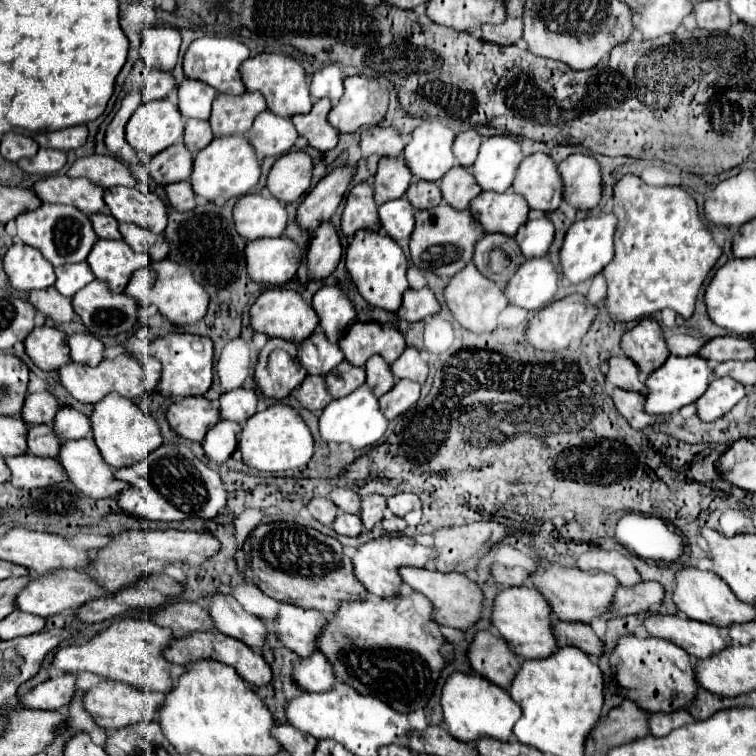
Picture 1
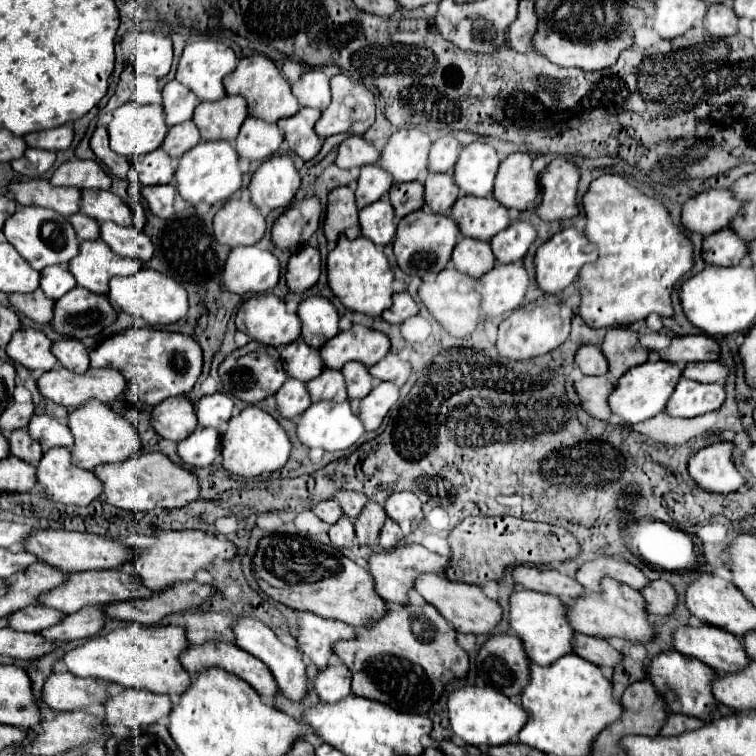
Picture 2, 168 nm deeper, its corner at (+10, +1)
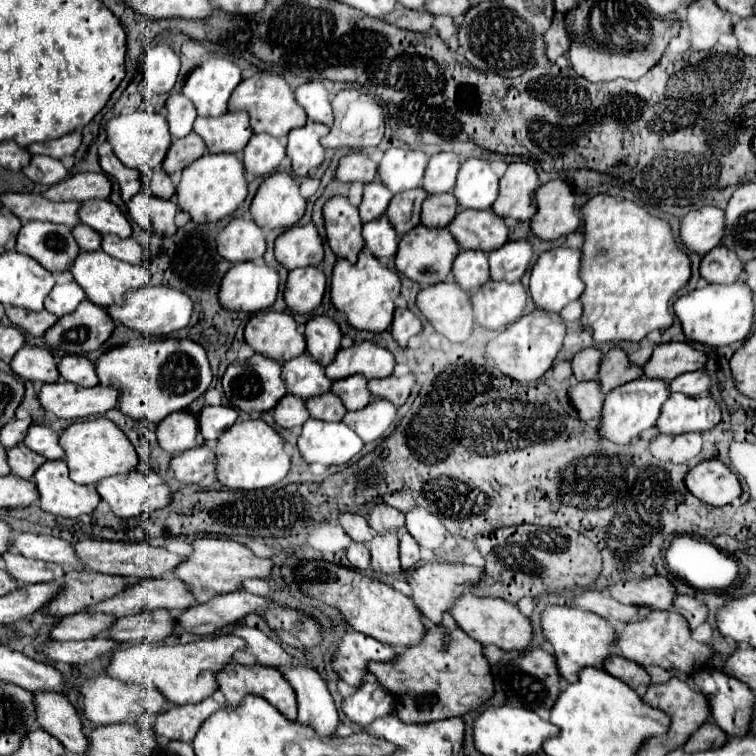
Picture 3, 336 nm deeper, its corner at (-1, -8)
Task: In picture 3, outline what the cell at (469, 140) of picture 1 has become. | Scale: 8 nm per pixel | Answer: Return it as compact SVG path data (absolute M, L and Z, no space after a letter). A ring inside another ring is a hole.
M439 152L429 158L423 176L423 188L427 194L443 194L451 192L455 186L455 176L459 172L459 156L453 152Z

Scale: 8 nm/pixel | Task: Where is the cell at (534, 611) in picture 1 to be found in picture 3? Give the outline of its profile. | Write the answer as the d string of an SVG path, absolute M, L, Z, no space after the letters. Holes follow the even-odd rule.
M547 606L541 616L541 626L545 638L551 642L557 658L557 666L561 676L567 682L579 680L579 672L585 666L599 666L603 668L603 662L611 656L611 648L617 640L617 630L601 616L581 610L581 608L569 608L569 606Z

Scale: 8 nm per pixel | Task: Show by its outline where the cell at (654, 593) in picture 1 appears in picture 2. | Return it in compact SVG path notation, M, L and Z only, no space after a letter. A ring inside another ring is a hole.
M650 581L640 593L646 601L648 615L668 615L676 605L676 593L668 581Z

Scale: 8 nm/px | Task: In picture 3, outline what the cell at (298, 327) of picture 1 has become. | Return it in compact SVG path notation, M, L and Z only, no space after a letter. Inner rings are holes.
M263 310L253 314L245 326L245 342L279 364L305 352L305 338L289 312Z

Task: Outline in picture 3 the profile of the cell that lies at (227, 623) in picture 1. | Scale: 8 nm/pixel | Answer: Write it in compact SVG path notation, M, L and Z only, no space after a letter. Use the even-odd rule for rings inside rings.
M301 664L283 668L281 672L295 688L299 700L299 724L315 728L319 736L333 736L339 726L339 712L325 680L313 668Z

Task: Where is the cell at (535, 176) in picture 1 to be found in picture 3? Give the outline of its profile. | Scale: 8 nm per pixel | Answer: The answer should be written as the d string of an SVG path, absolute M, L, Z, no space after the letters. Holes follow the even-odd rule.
M511 162L499 180L499 196L491 206L497 216L513 220L531 220L535 214L533 194L539 186L537 172L531 164Z

